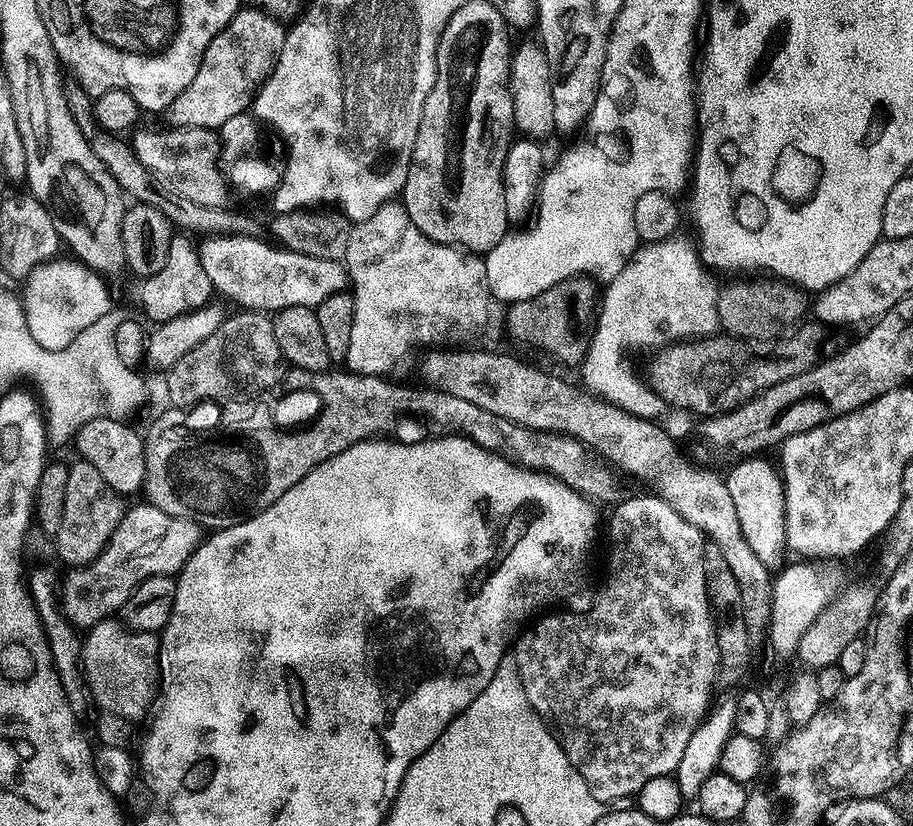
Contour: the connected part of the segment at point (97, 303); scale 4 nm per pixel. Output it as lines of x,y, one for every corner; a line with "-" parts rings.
53,258
46,261
45,264
38,265
22,284
24,285
22,303
26,314
26,326
30,330
30,334
34,334
34,342
38,342
44,348
54,350
62,350
66,346
70,346
70,342
74,342
74,338
78,338
78,334
82,334
82,330
86,330
86,326
94,326
94,322
98,322
98,318
102,318
102,314
113,311
114,308
112,296
108,293
107,286
104,285
105,277
101,273
96,272
93,268
88,268
76,258
60,259

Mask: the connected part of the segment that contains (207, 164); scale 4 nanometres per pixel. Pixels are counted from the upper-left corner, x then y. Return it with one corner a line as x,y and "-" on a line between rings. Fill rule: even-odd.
164,126
161,132
139,132
130,140
138,160
173,192
204,207
220,206
227,201
224,200
228,196
227,190
224,189
226,176
222,168
220,170
216,165
218,136
213,129

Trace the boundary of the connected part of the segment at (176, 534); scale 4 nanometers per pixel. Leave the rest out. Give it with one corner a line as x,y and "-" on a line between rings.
141,502
127,509
118,526
112,535
112,543
108,544
94,558
94,562
83,564
80,568
72,568
69,576
64,580
64,604
62,610
73,625
78,624
82,630
87,630
96,625
99,620
109,619
113,614
119,613
120,608
134,594
134,590
146,578
151,576
175,577
183,568
184,563
194,554
194,550
200,545
202,529
199,524
192,520
183,520
177,516
166,514
166,510
158,510
147,502

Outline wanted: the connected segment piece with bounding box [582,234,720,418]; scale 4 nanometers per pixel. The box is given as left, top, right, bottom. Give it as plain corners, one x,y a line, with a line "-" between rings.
673,234
667,240
641,243
625,262
623,270
607,281
608,289
605,292
603,289
594,316
588,352
582,361
583,387
635,416
656,418
660,411
665,411
666,405
641,377
639,380
632,373
624,351
638,344
658,346
684,337
703,338
720,328
719,319
700,316
696,292
700,292
700,276
709,269
697,245
693,241
692,244
680,234

